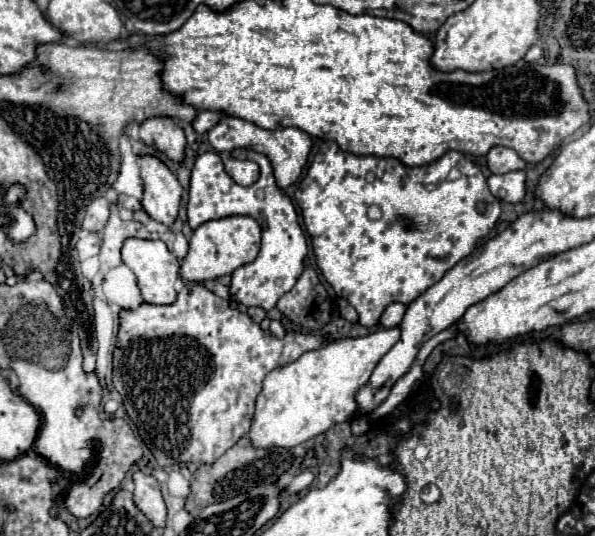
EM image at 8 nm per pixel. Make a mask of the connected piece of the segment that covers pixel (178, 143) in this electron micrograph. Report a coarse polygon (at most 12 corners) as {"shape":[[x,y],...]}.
{"shape":[[145,120],[139,136],[171,162],[183,162],[185,134],[175,120]]}

